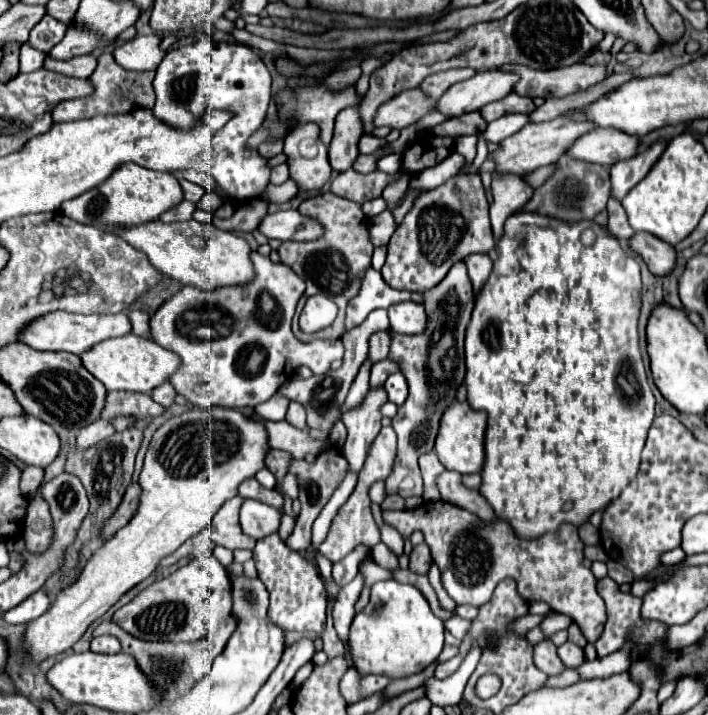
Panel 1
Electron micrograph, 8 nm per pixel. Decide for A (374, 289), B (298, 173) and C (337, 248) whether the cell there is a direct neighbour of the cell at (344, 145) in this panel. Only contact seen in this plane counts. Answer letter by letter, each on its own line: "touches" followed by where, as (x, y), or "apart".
A: apart
B: touches (328, 158)
C: apart

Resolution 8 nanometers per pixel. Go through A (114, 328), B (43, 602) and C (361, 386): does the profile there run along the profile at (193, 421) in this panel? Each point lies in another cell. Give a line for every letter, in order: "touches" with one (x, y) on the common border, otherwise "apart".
A: apart
B: touches (42, 614)
C: apart

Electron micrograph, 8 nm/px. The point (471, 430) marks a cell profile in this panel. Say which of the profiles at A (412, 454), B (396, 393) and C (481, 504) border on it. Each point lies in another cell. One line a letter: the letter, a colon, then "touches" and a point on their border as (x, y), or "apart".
A: touches (440, 422)
B: apart
C: touches (455, 471)

